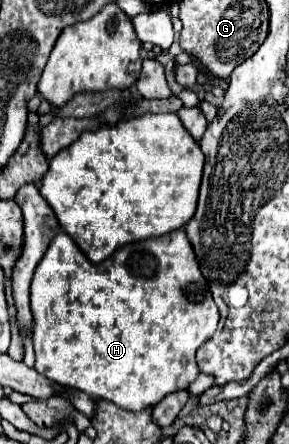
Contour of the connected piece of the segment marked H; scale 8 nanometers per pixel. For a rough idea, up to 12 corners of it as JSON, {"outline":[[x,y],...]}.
{"outline":[[183,229],[31,283],[35,371],[127,411],[199,375],[217,305]]}

